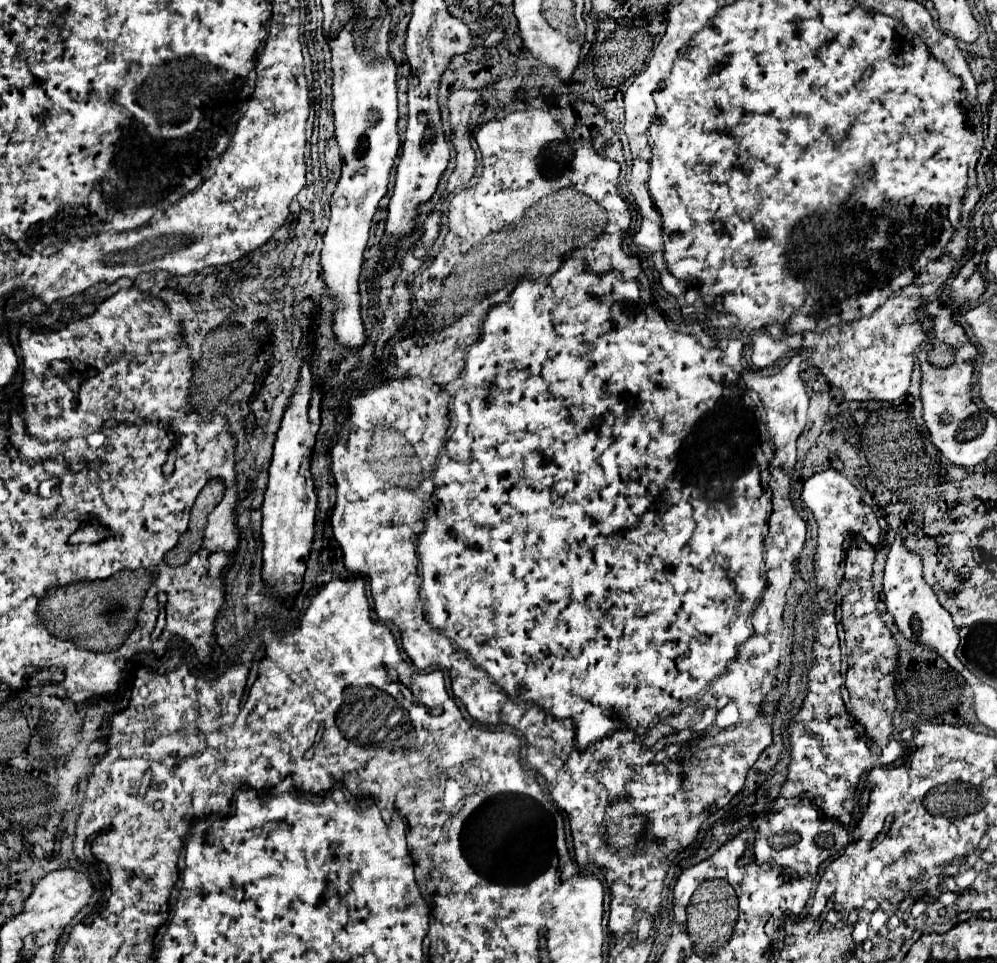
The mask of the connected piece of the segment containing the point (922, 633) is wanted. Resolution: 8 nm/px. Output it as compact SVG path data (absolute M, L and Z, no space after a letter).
M896 538L890 546L886 568L884 568L884 596L888 612L894 616L894 624L898 630L912 642L922 644L934 652L938 652L954 670L964 670L960 660L956 658L956 646L958 646L958 630L952 622L952 616L948 610L944 610L932 592L932 588L922 578L922 562L920 556L906 550L902 546L902 540Z

